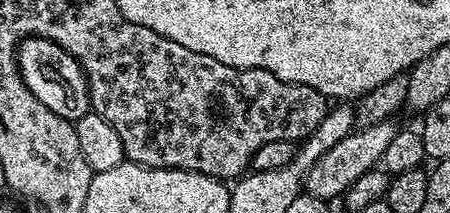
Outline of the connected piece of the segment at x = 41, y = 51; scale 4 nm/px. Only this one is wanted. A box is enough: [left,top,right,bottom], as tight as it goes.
[16,39,92,121]

